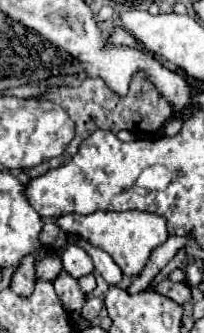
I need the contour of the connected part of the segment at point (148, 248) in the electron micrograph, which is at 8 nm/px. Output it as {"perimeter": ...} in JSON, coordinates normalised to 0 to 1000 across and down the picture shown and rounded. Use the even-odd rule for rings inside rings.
{"perimeter":[[[627,631],[627,637],[461,637],[431,649],[392,643],[324,643],[275,661],[275,673],[324,703],[382,703],[412,721],[441,721],[461,739],[520,751],[549,781],[588,799],[598,823],[667,829],[706,805],[706,793],[735,775],[735,757],[814,727],[824,691],[814,691],[814,655],[775,643]]]}

